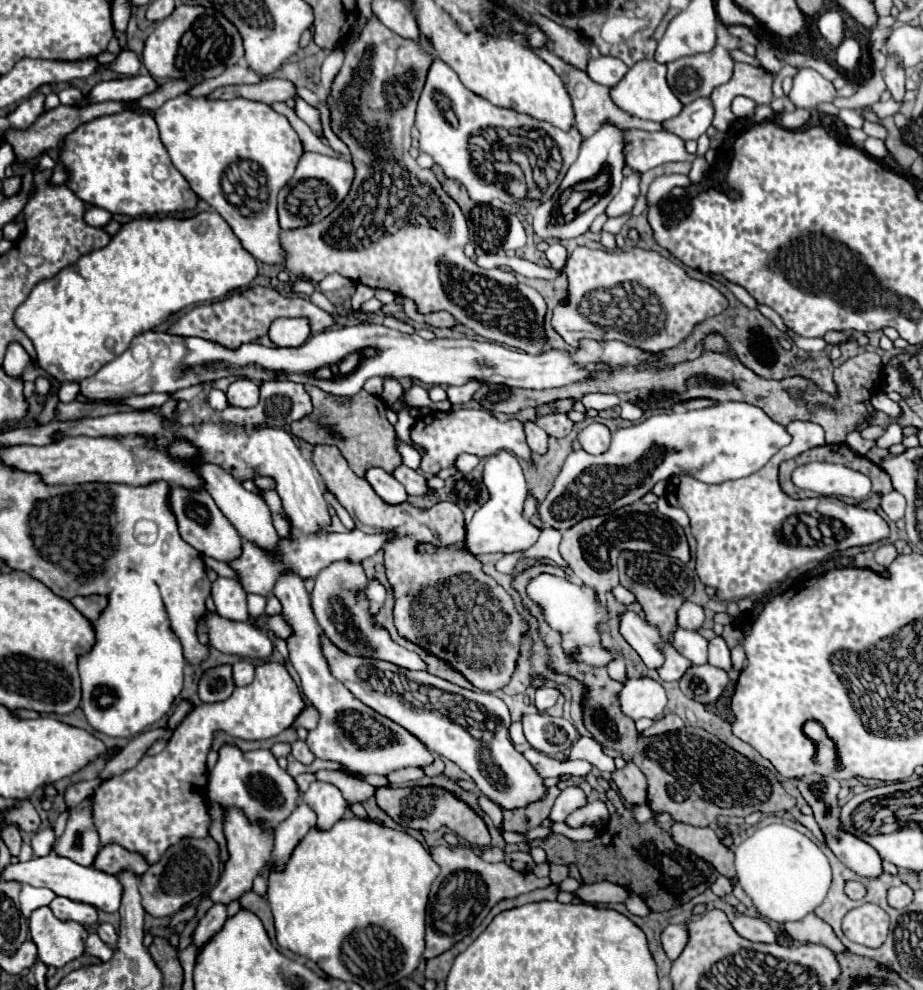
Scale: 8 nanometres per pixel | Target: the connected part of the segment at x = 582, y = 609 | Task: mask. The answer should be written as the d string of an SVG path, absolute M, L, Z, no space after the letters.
M542 574L528 584L528 594L532 600L536 600L544 606L548 624L562 634L562 644L574 660L582 660L590 666L604 666L610 662L612 654L602 650L600 634L596 630L596 624L600 620L602 622L606 620L604 618L604 606L596 604L596 594L592 588L588 588L584 584L574 584L574 582L556 578L550 574Z

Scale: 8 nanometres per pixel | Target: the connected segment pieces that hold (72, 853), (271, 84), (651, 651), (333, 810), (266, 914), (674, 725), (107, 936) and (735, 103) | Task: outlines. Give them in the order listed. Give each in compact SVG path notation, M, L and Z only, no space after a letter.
M86 798L76 808L70 810L70 818L62 838L56 840L54 848L60 856L68 856L78 864L92 866L96 852L100 850L100 838L94 826L94 804L92 798Z
M268 78L258 84L236 84L236 86L216 88L206 98L208 100L246 98L246 100L256 100L256 102L264 102L264 104L274 104L274 102L286 102L288 98L294 98L294 92L296 92L296 88L288 80Z
M626 608L618 616L618 620L620 620L620 634L622 634L622 638L640 654L640 658L644 660L644 664L648 668L658 668L664 662L664 656L656 650L656 646L660 642L664 642L664 640L660 638L656 628L648 626L648 622L644 618L640 618L630 608Z
M314 780L302 798L318 814L316 826L320 830L332 828L332 824L336 824L344 816L344 810L348 806L342 792L334 784L320 780Z
M248 890L248 892L240 898L240 906L246 908L246 910L250 910L250 912L254 912L254 914L262 920L262 924L264 924L266 932L270 934L270 938L274 938L274 920L272 920L272 912L270 912L268 900L266 900L264 896L256 894L254 890Z
M666 714L662 716L660 720L656 720L648 730L642 732L642 736L656 736L656 734L664 734L664 732L670 732L670 730L678 730L682 726L682 720L674 714Z
M100 924L100 926L96 928L96 932L98 932L98 936L102 938L102 942L106 942L106 944L112 946L112 948L116 948L118 934L116 934L116 930L114 930L112 924Z
M736 96L732 100L732 112L738 116L738 118L744 118L744 116L750 116L756 108L756 102L746 98L746 96Z

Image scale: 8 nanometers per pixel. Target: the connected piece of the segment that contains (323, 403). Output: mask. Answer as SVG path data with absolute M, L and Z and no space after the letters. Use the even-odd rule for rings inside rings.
M306 384L306 390L312 398L314 410L308 418L290 424L294 436L310 442L312 446L334 444L358 476L364 476L366 468L370 468L370 466L380 466L392 474L392 468L402 464L400 454L396 452L396 442L394 442L396 434L394 434L392 424L386 420L386 404L382 402L382 398L372 396L366 390L360 390L356 396L342 398L342 396L326 394L312 384ZM330 428L334 428L344 438L342 440L332 438Z

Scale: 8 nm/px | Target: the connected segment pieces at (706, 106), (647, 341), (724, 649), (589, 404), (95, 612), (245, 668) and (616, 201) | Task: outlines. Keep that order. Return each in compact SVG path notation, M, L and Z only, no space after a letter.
M700 98L692 104L686 104L678 116L664 120L662 128L680 136L682 140L696 140L712 124L712 116L714 108L710 98Z
M576 248L566 262L570 282L566 304L558 306L552 326L572 346L582 340L620 340L644 352L666 352L682 344L694 326L726 308L726 298L708 282L690 278L672 260L642 248L604 252Z
M714 636L708 640L708 662L712 666L730 670L730 650L722 640L722 636Z
M588 394L582 401L586 409L595 409L598 412L620 404L620 398L616 394Z
M92 594L92 596L74 596L74 598L70 600L70 604L92 622L92 620L96 620L96 616L100 616L100 612L104 610L106 596L98 596L98 594Z
M240 660L234 664L236 686L248 686L256 676L256 666L250 660Z
M636 172L630 174L628 178L624 178L620 192L610 200L610 204L608 204L608 208L606 208L608 218L622 216L622 214L626 214L626 212L632 210L636 198L640 196L640 190L638 190L638 178L640 178L640 174L636 174Z

